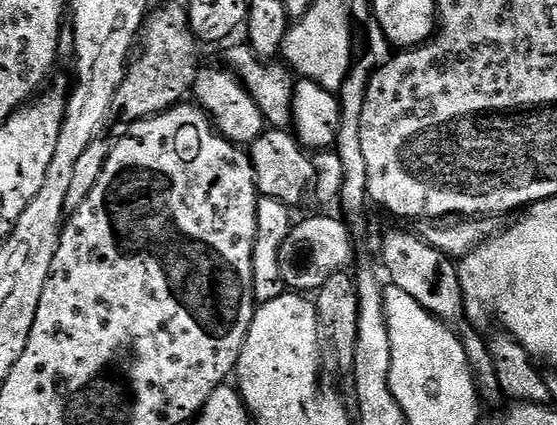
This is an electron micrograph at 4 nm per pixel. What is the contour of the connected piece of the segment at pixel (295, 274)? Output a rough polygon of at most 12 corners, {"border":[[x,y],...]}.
{"border":[[334,217],[291,224],[280,247],[287,290],[316,291],[354,257]]}

